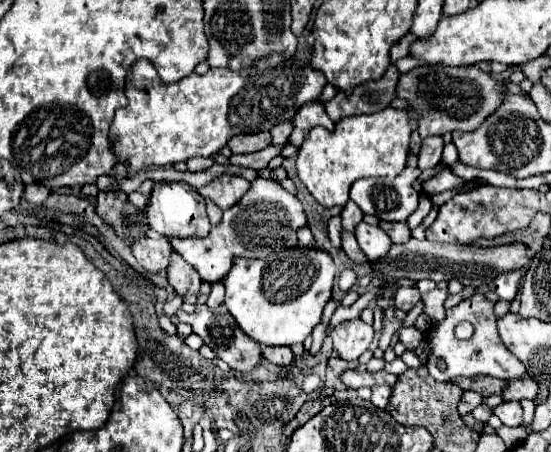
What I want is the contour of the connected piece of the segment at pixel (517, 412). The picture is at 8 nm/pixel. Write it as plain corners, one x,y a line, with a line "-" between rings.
504,401
494,409
494,415
508,427
518,427
522,423
522,407
518,401

